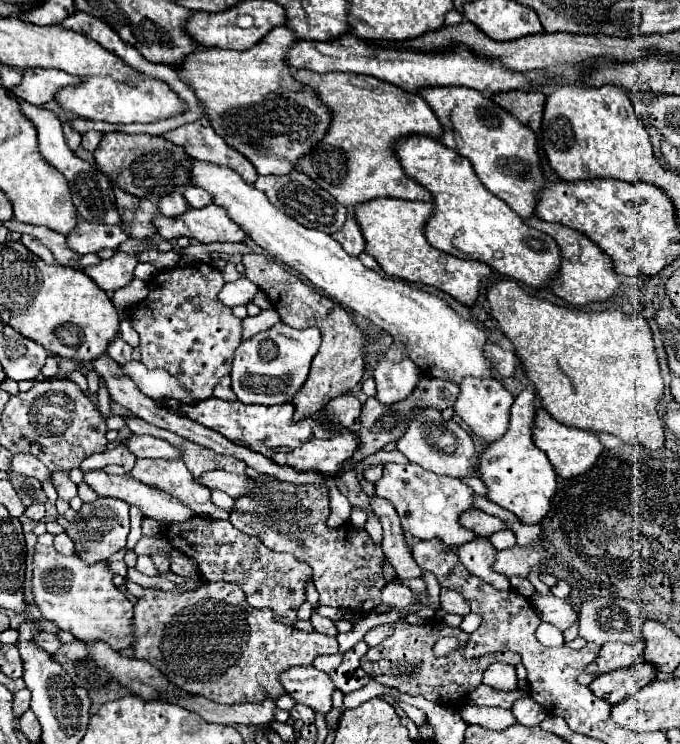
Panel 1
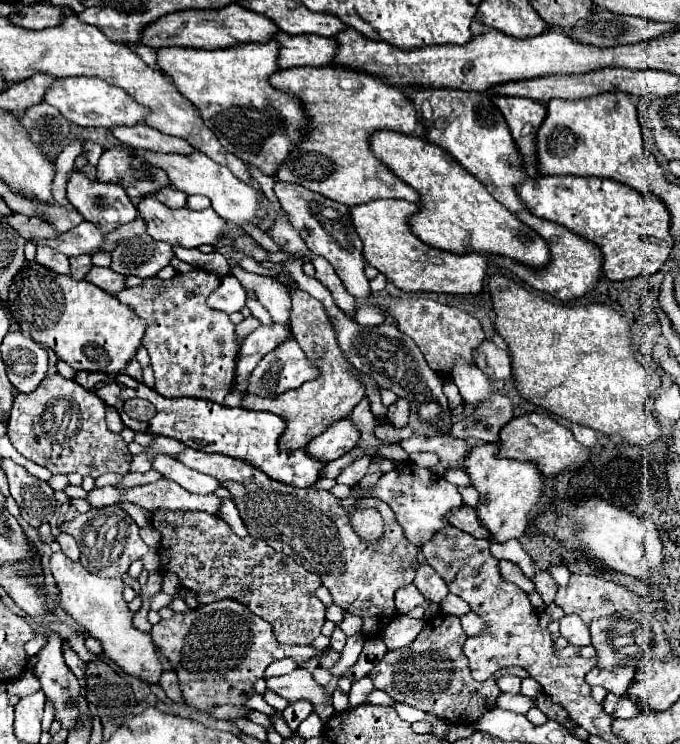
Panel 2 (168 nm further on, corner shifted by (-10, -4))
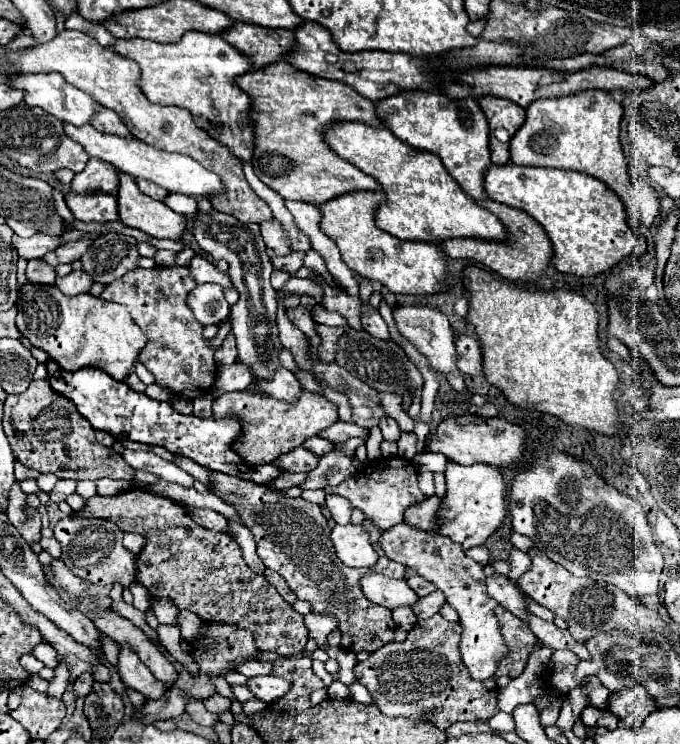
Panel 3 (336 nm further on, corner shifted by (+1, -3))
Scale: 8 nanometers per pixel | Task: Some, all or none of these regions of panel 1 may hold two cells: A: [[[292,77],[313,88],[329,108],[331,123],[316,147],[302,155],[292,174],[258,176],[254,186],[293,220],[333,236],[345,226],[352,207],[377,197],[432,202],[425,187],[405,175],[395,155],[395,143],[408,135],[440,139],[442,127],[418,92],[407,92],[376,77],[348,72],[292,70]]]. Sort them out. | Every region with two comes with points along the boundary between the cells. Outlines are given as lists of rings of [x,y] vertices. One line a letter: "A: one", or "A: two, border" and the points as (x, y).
A: two, border (294, 170), (306, 174), (349, 210)

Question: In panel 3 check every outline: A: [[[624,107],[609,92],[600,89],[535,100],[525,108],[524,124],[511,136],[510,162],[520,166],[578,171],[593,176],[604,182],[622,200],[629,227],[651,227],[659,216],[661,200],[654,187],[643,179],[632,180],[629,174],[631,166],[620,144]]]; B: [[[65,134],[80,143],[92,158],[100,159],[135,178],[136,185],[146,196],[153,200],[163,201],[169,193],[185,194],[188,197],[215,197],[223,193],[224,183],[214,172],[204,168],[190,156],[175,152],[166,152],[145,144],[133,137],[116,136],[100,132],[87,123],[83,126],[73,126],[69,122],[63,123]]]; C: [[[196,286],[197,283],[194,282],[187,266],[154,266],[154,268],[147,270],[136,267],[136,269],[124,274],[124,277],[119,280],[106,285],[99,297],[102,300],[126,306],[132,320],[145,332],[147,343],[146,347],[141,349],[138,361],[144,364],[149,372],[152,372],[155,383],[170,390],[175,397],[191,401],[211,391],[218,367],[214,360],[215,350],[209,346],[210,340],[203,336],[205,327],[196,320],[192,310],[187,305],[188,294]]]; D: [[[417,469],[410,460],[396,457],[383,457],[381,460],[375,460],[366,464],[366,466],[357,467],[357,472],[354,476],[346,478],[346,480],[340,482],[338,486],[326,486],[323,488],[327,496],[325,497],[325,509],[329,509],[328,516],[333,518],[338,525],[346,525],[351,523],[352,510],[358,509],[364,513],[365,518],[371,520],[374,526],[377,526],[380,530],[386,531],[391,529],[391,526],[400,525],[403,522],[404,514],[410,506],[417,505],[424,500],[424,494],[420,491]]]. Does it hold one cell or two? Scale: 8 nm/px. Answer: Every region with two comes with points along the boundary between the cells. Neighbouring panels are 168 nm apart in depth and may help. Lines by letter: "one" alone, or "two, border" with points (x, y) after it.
A: one
B: two, border (135, 179), (142, 177), (151, 180), (169, 192)
C: one
D: two, border (327, 495), (330, 493), (342, 496), (352, 508)

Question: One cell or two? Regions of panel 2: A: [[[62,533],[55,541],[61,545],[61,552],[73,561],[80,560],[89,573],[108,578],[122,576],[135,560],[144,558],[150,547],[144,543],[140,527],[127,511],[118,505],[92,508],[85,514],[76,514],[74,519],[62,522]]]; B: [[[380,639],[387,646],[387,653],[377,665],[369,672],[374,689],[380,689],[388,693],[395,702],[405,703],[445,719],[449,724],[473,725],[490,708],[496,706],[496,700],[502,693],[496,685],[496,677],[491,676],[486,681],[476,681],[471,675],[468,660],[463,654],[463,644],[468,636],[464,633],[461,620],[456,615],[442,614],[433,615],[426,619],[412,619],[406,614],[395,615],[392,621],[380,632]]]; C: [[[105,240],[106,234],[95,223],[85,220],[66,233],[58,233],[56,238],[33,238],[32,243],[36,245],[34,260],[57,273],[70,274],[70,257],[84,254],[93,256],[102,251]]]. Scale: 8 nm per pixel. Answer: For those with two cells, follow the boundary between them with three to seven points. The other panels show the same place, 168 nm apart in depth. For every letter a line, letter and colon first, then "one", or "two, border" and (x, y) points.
A: two, border (62, 532), (64, 531), (72, 536), (79, 549), (80, 559)
B: two, border (427, 619), (421, 630), (408, 644), (388, 650)
C: two, border (36, 246), (39, 243), (47, 244), (62, 252), (68, 258)

